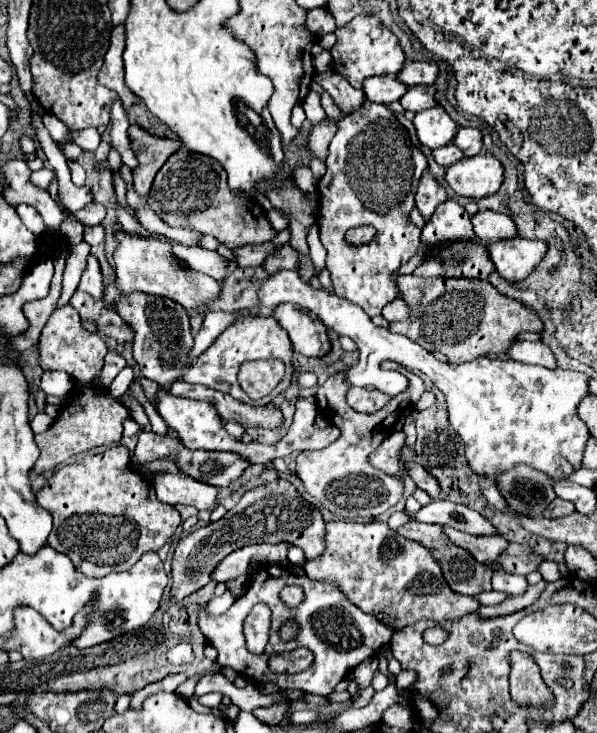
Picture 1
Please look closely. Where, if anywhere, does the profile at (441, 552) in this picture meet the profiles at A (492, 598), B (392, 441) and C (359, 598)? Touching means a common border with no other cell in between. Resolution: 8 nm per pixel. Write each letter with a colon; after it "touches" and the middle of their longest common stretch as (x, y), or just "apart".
A: touches (482, 592)
B: apart
C: touches (437, 564)

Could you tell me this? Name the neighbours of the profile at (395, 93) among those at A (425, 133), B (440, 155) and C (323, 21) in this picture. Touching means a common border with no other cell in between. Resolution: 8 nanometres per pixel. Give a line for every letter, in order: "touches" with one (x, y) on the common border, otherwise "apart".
A: apart
B: apart
C: apart

